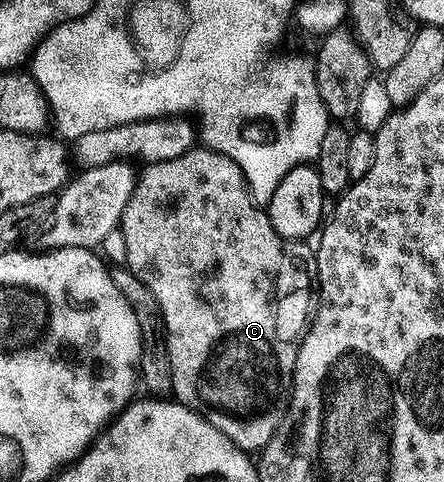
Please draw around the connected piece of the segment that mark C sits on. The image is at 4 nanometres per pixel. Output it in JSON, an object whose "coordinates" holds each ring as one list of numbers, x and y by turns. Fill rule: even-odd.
{"coordinates":[[202,145,195,146,193,149,185,151,183,155,172,157,170,161,160,161,159,163,148,163,137,172,134,181,134,192,132,193,128,205,122,214,122,222,120,228,124,235,124,242,127,246,127,261,125,266,130,268,130,272,134,274,140,281,144,281,144,285,148,285,148,289,152,289,152,293,156,297,156,301,160,301,160,309,162,310,162,326,166,337,166,348,168,349,168,357,172,365,172,385,174,386,172,395,177,402,183,403,185,407,189,407,191,411,198,412,199,415,212,424,216,429,220,429,220,433,224,433,224,437,228,437,232,442,240,448,241,451,247,453,261,452,263,447,268,445,268,441,278,431,278,427,282,424,282,418,286,415,288,400,290,397,290,386,294,383,294,366,296,365,296,357,298,356,298,344,301,343,303,335,306,334,308,320,312,315,312,292,316,287,316,251,309,242,299,241,297,239,285,239,280,237,280,233,276,233,276,229,272,229,272,221,266,215,265,210,259,204,255,203,250,188,246,186,246,178,240,169,240,165,236,165,236,161,232,161,227,156,219,152,211,151]]}

